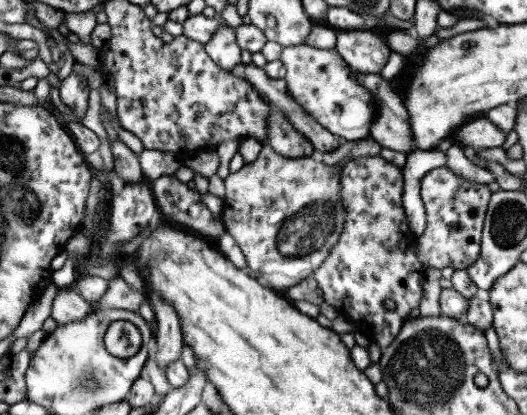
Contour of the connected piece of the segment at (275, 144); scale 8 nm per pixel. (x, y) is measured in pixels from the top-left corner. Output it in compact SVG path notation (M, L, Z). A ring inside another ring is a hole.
M269 103L265 131L267 131L266 145L279 155L285 155L287 159L315 156L310 143L292 126L275 104Z

